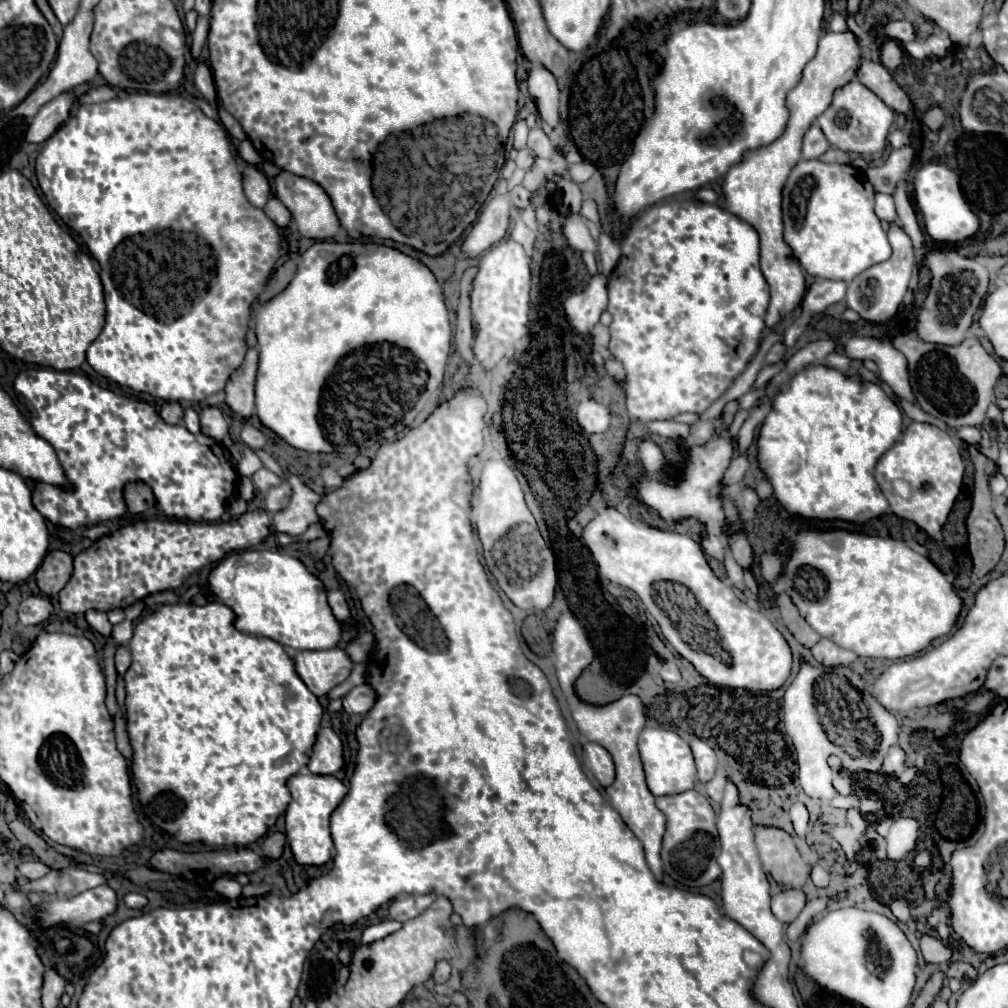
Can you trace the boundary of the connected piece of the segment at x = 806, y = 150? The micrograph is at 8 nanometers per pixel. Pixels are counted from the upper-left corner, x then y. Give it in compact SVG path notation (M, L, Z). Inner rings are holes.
M812 123L812 127L806 131L804 135L804 145L802 145L802 157L804 159L816 159L820 157L826 149L830 147L830 143L824 139L824 133L820 131L820 127L816 123Z

